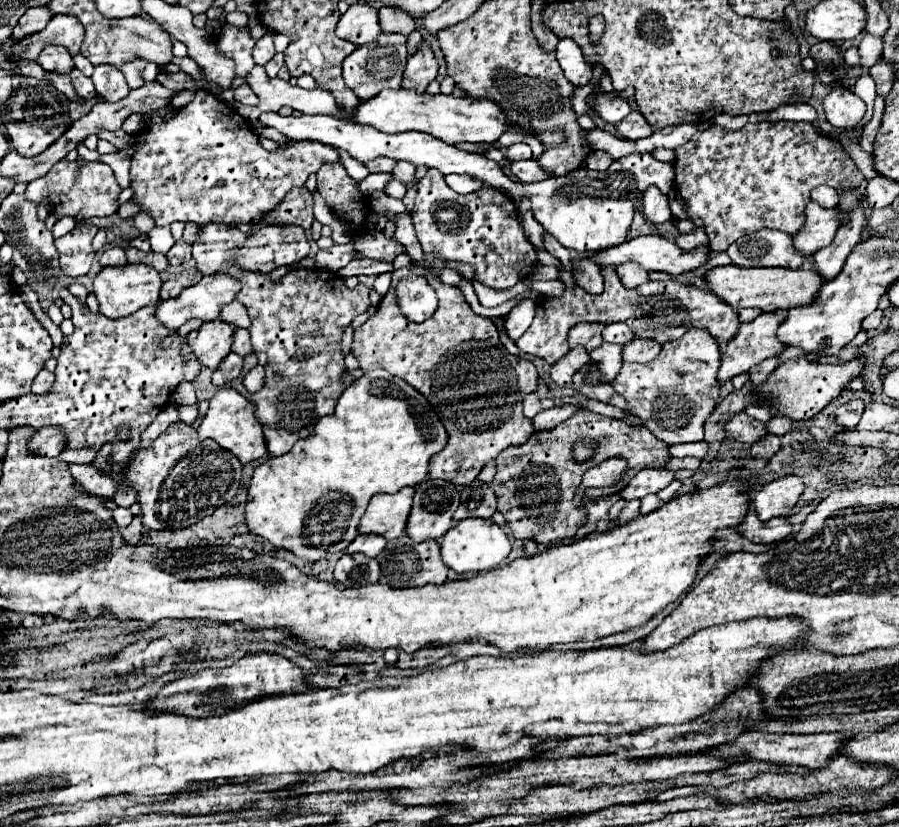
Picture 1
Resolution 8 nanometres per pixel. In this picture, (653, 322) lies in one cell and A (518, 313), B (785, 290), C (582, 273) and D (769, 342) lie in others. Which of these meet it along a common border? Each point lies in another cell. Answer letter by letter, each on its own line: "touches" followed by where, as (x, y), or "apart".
A: touches (530, 323)
B: touches (724, 301)
C: touches (591, 292)
D: touches (733, 336)

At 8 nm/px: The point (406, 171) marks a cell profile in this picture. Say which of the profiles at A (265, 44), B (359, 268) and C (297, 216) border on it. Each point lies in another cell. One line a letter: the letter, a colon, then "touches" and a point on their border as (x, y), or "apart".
A: apart
B: apart
C: apart

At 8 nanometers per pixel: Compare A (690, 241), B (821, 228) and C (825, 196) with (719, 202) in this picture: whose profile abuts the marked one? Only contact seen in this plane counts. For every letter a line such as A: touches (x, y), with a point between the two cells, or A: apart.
A: touches (707, 237)
B: touches (803, 219)
C: touches (821, 184)

